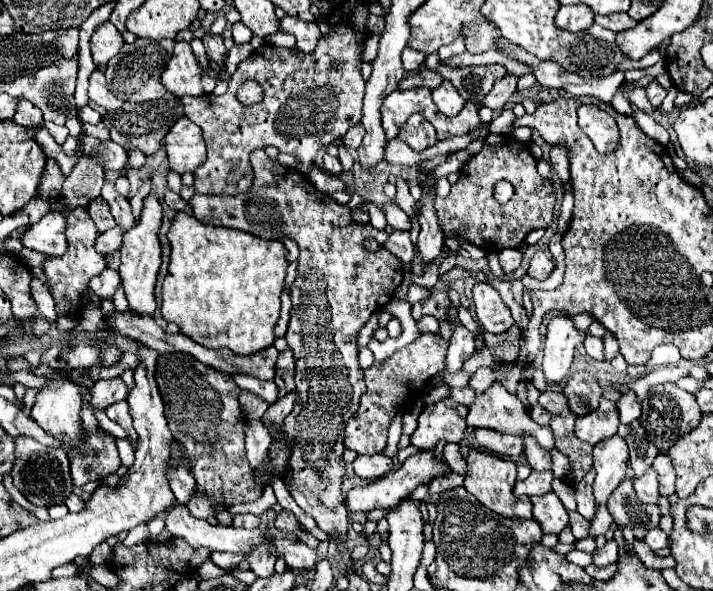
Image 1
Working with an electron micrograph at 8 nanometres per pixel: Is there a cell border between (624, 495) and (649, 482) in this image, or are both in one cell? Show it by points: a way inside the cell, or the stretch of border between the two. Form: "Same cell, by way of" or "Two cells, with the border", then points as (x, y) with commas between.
Two cells, with the border (635, 478), (634, 489), (636, 490), (638, 499), (641, 499), (644, 503), (647, 504), (658, 504)

